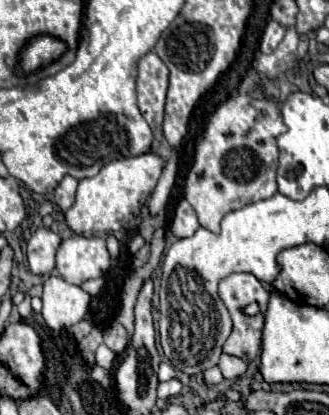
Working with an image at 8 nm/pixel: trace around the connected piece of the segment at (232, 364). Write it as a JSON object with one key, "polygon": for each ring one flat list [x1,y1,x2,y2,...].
{"polygon":[[222,354,220,356,220,362,218,362,218,368,222,370,222,374,224,374,226,380,236,380,238,376,242,376,246,372,246,362,242,362,236,356]]}

